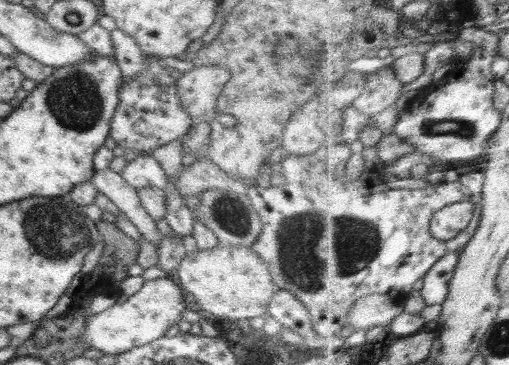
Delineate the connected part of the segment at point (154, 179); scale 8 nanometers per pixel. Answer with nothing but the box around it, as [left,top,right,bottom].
[121,156,171,190]

